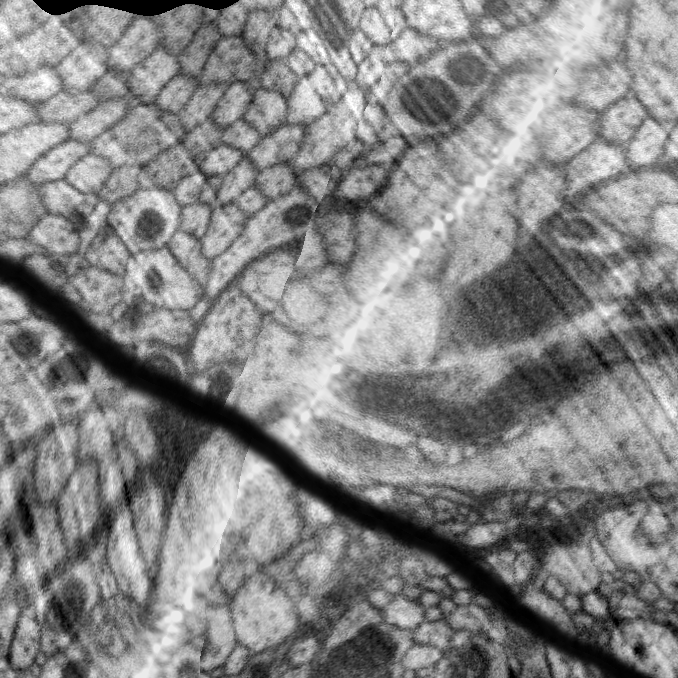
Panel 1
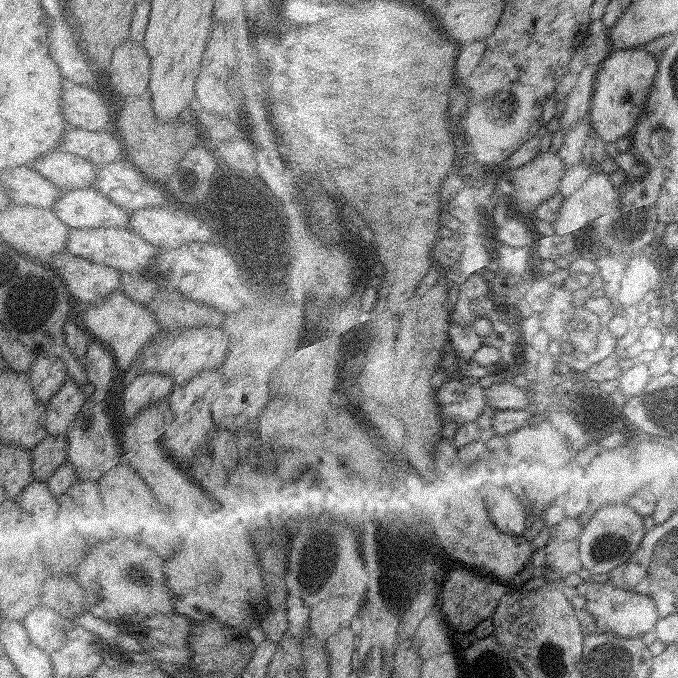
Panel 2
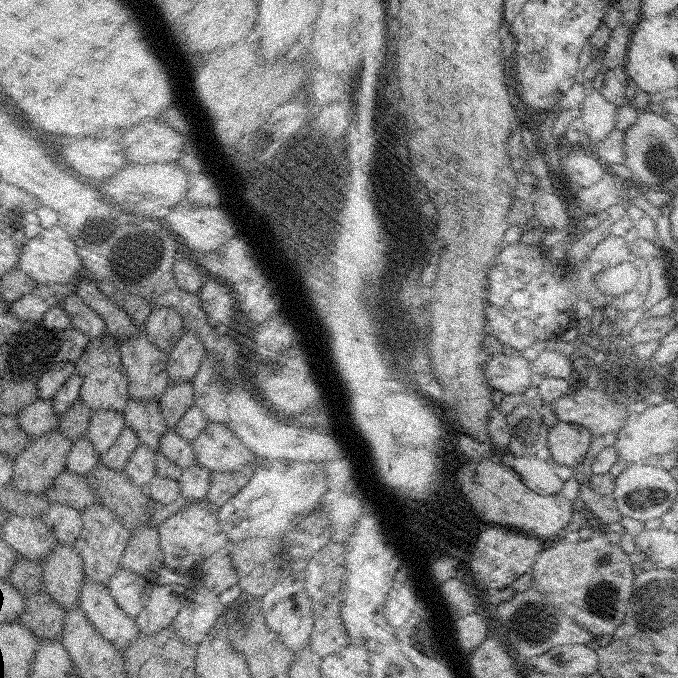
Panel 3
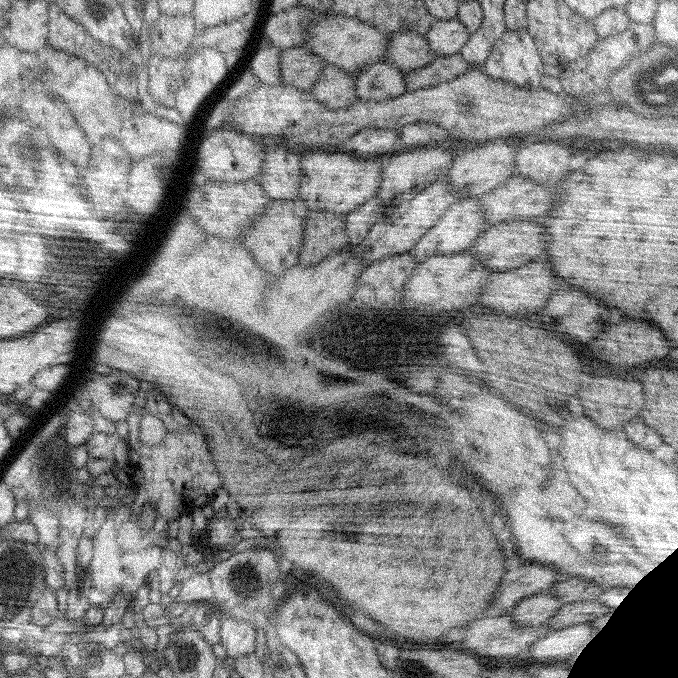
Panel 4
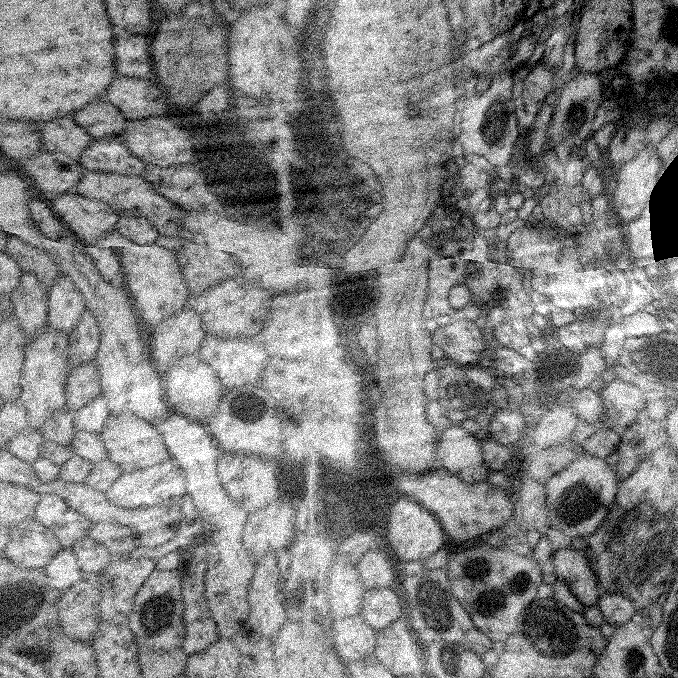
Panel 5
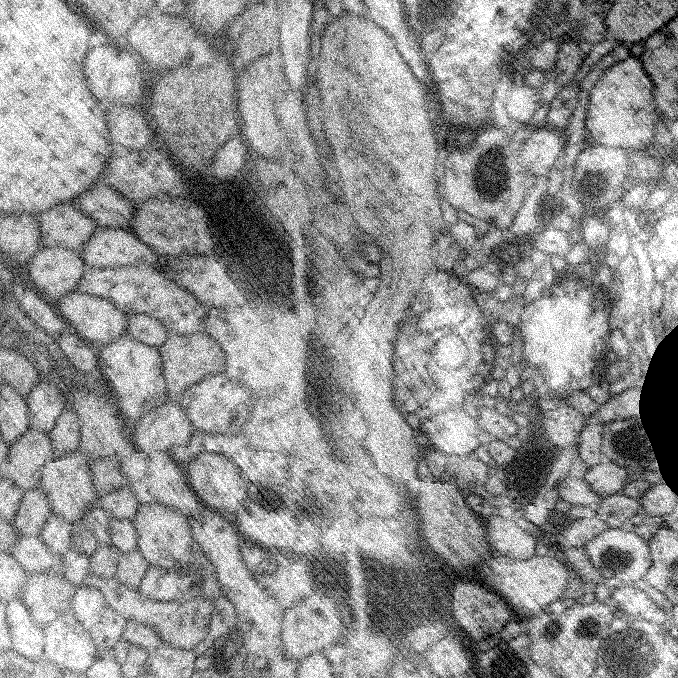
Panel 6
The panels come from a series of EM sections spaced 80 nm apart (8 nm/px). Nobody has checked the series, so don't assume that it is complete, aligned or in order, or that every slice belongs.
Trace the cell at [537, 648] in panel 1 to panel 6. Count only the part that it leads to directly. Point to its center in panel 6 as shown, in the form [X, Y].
[671, 241]

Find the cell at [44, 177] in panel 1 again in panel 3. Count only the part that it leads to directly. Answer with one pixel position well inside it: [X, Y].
[94, 601]

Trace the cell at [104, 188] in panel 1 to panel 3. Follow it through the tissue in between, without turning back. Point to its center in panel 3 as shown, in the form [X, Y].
[143, 552]

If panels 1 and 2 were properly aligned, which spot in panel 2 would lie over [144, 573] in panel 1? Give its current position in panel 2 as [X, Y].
[486, 589]

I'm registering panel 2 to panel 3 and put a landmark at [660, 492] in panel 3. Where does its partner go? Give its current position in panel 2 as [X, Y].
[625, 540]

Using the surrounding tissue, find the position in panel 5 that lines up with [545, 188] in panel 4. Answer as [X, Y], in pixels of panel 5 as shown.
[32, 121]

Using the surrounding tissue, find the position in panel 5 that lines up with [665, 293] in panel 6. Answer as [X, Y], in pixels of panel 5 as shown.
[629, 234]

